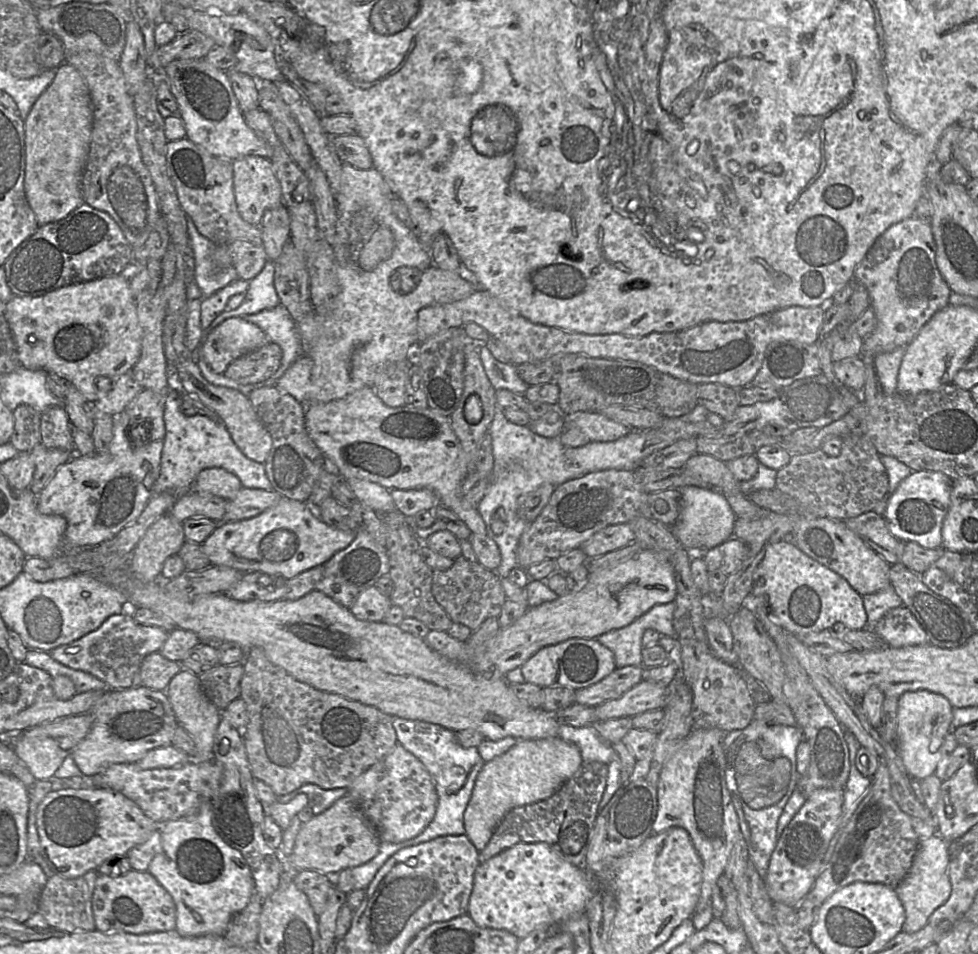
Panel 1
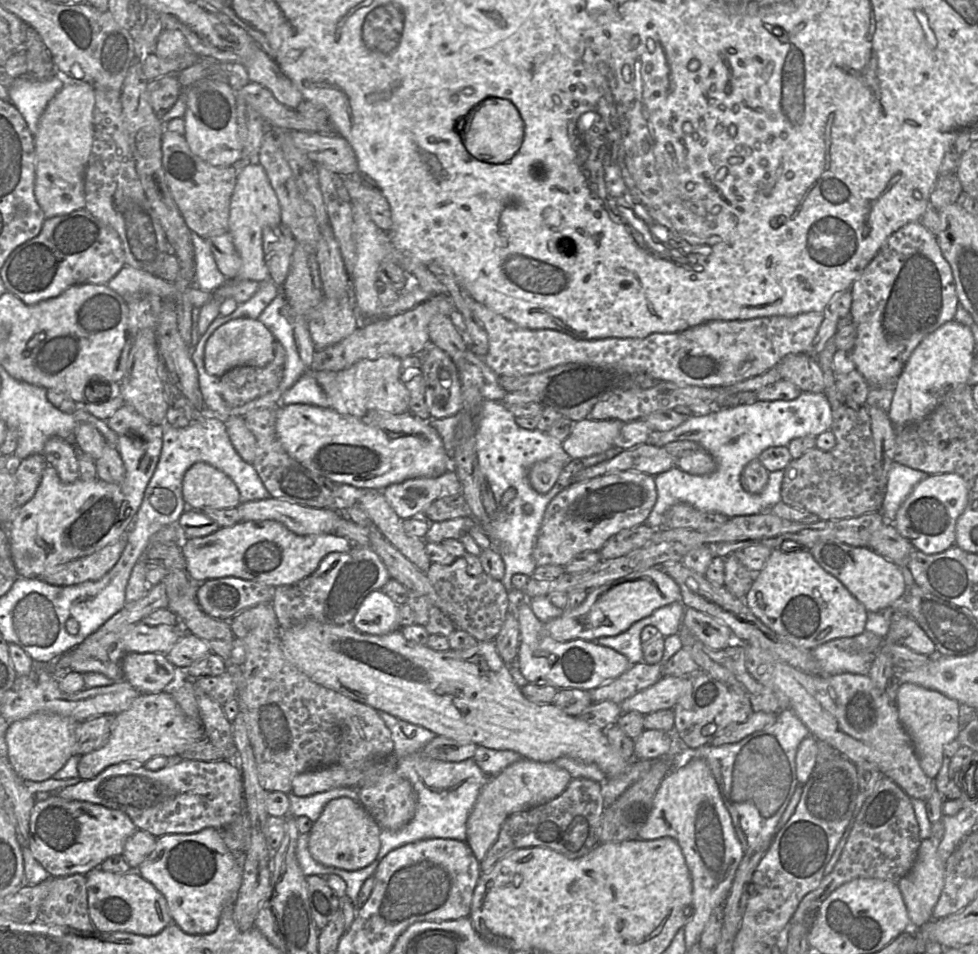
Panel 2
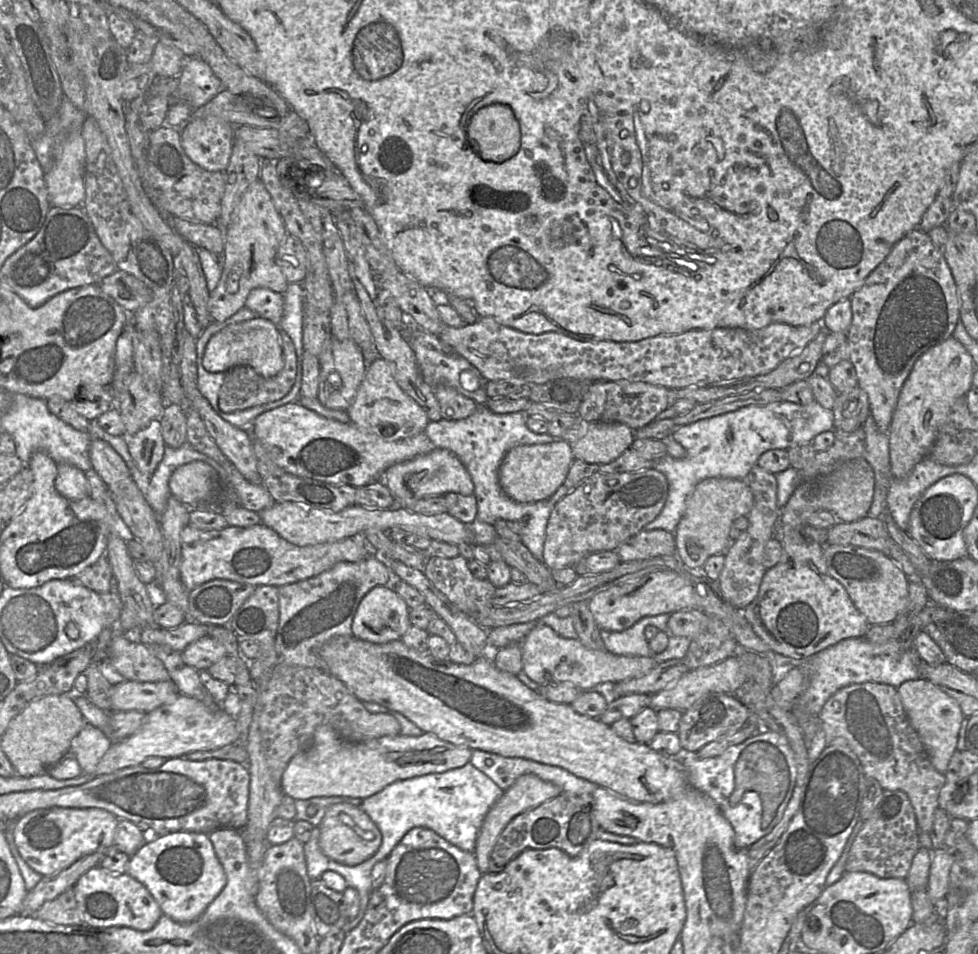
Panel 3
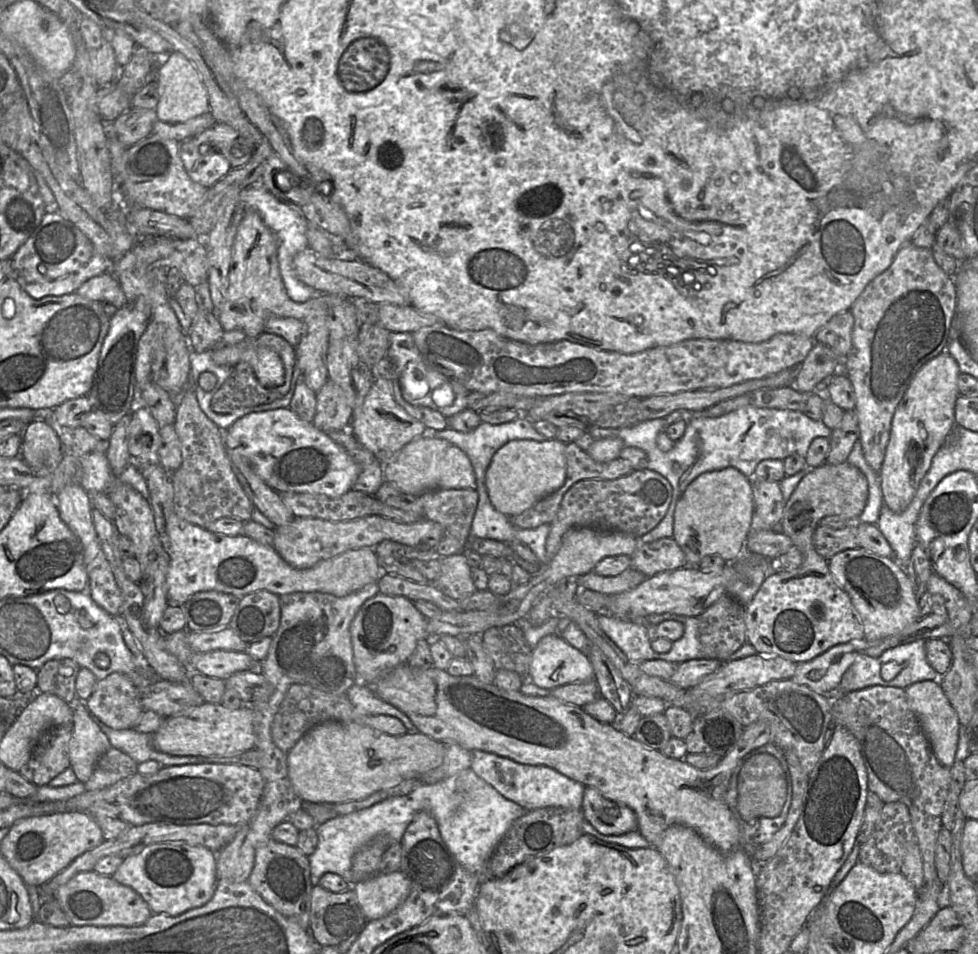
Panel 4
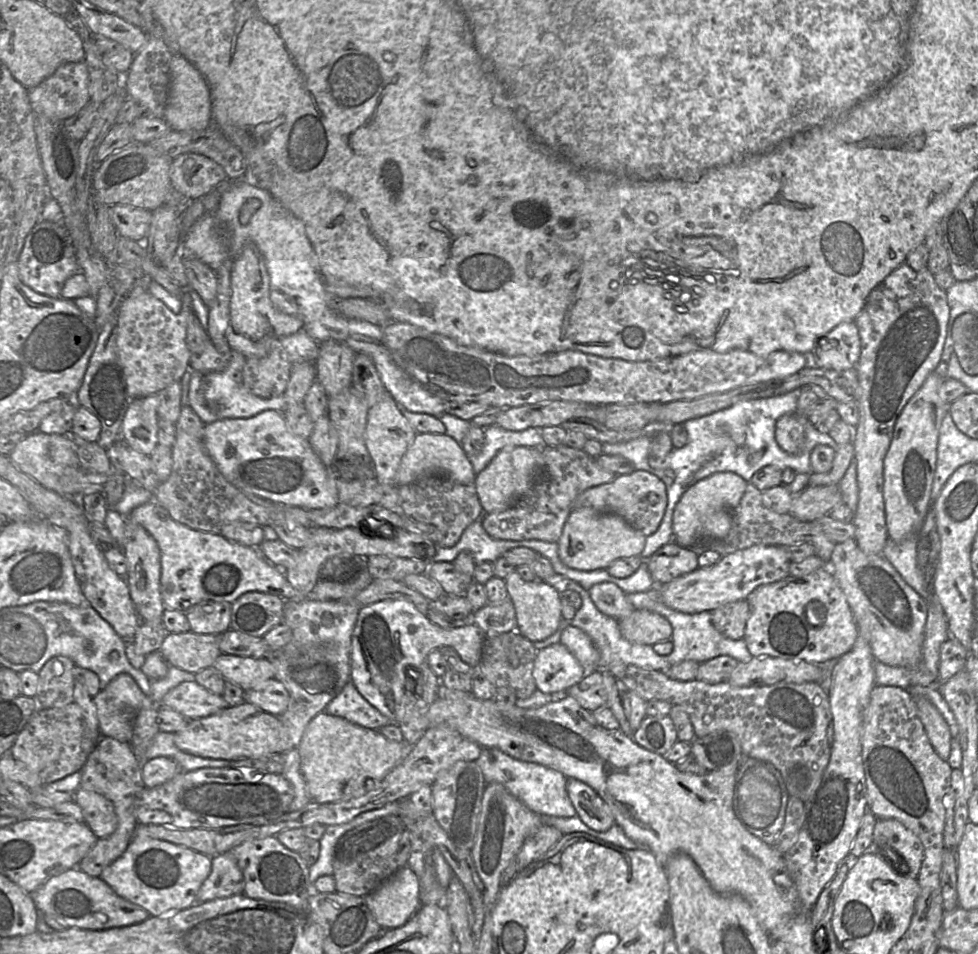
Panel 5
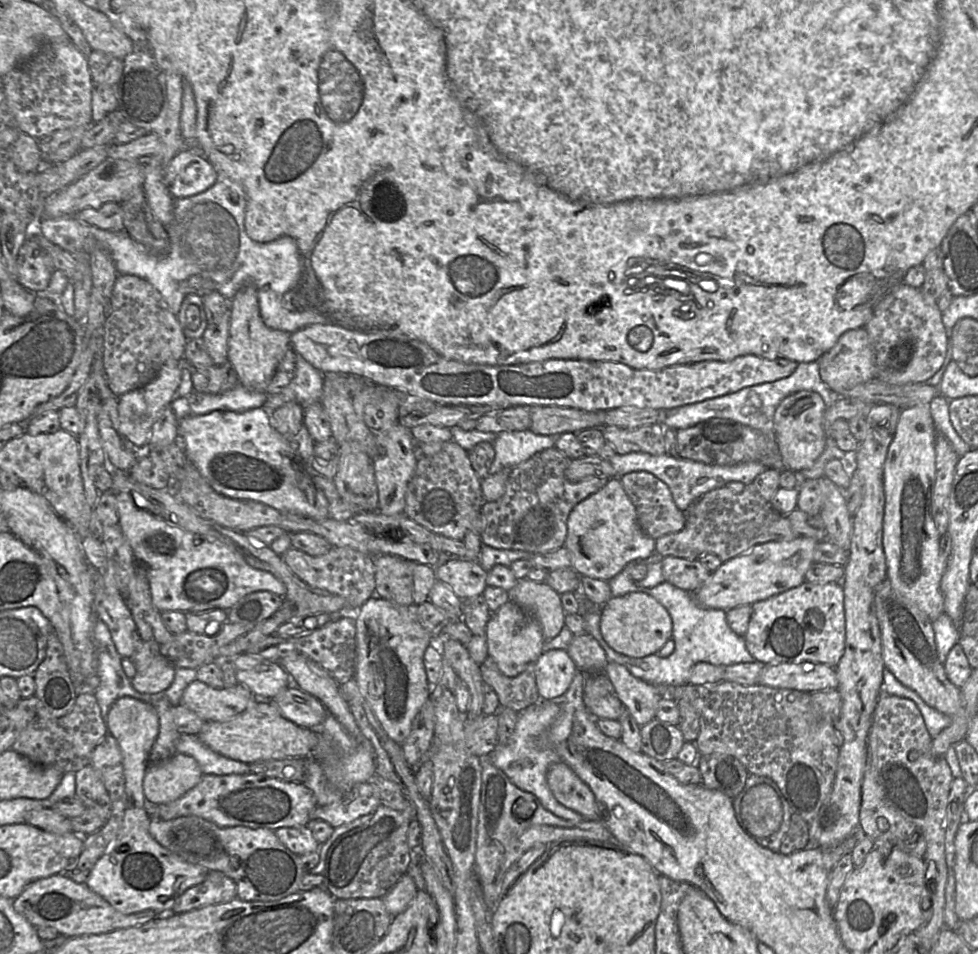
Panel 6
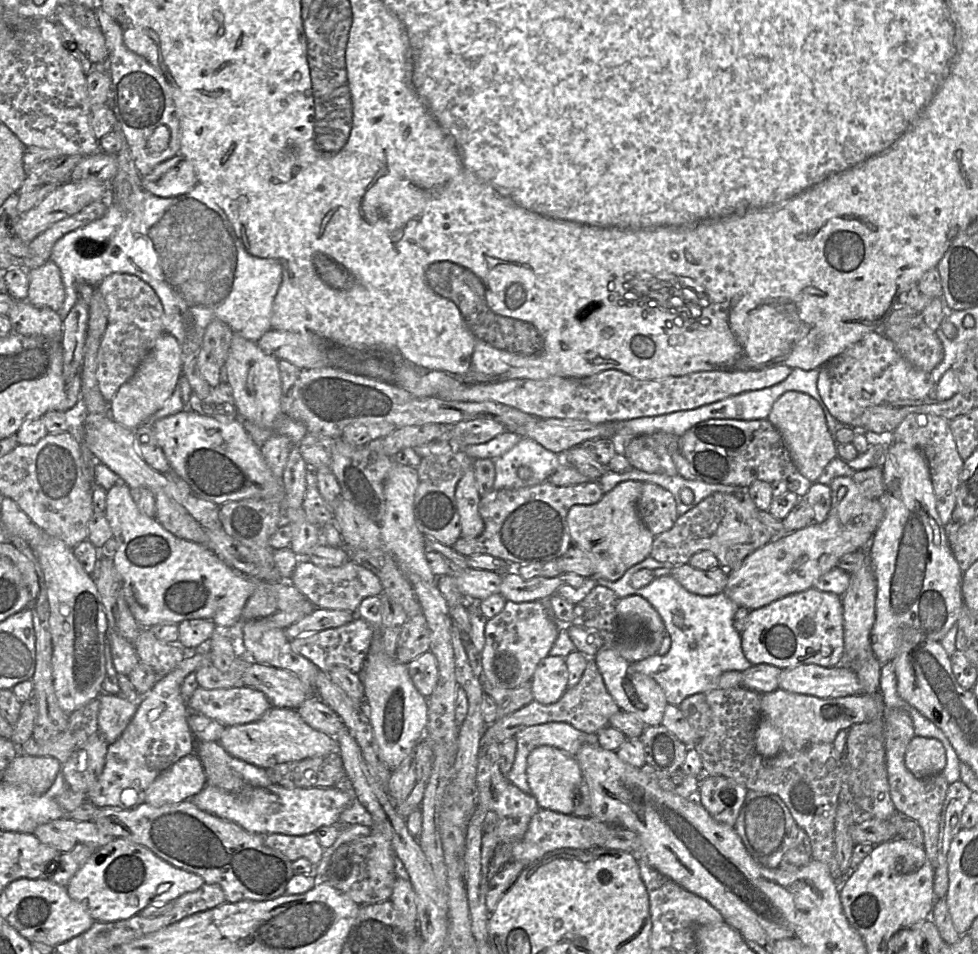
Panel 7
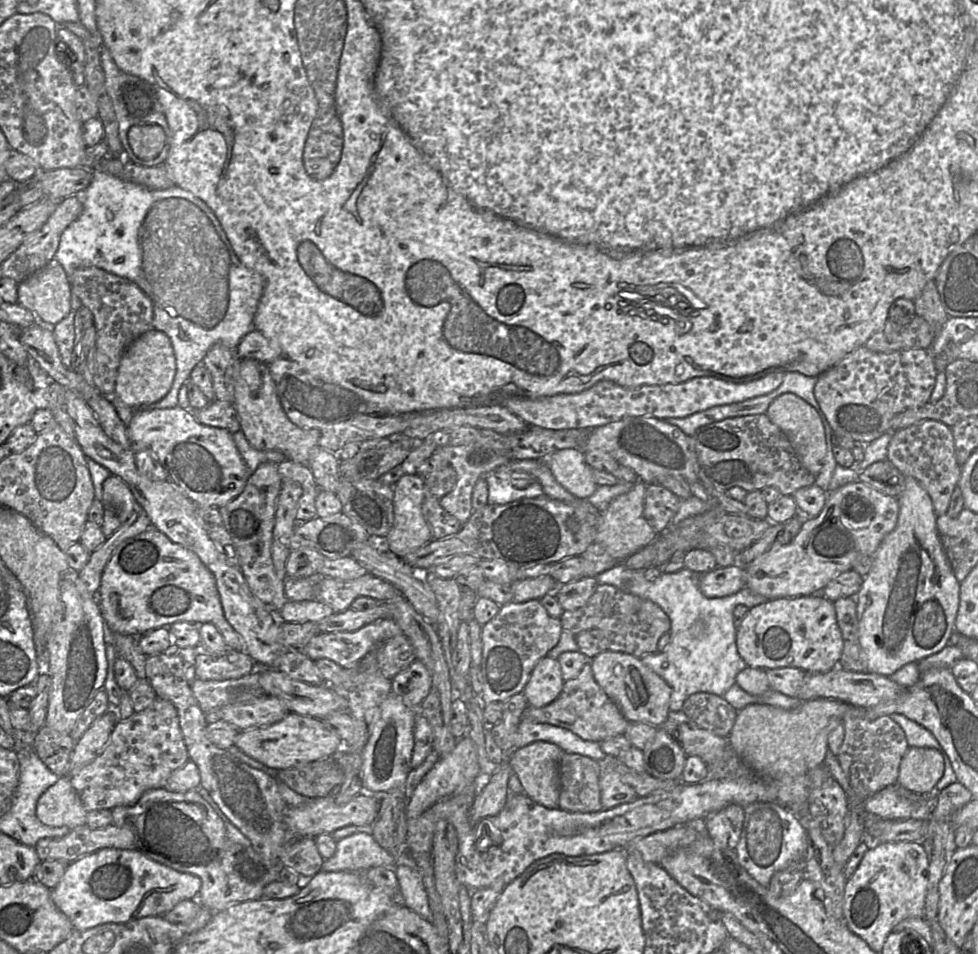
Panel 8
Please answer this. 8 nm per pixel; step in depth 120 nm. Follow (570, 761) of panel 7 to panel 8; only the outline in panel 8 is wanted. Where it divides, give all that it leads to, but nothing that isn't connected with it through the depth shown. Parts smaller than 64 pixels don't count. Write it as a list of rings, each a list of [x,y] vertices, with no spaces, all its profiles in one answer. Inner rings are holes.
[[[544,741],[506,753],[506,761],[523,786],[524,794],[549,809],[559,806],[559,763],[563,753],[557,745]]]

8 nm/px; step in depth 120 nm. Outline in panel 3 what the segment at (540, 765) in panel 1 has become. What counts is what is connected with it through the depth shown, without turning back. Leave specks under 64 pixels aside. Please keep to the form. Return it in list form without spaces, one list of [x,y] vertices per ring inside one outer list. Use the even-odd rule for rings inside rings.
[[[525,774],[520,776],[511,787],[503,792],[502,796],[496,801],[485,816],[476,839],[474,855],[481,874],[488,873],[489,856],[499,835],[506,825],[517,815],[534,809],[542,803],[559,796],[560,794],[561,790],[559,787],[540,779],[534,774]]]

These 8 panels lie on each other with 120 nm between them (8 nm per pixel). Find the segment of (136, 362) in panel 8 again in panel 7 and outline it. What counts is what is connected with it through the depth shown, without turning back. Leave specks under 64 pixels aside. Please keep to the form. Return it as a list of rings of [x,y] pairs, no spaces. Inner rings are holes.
[[[164,332],[139,364],[135,374],[125,382],[110,402],[110,416],[122,426],[135,430],[161,409],[173,394],[182,375],[181,348],[171,334]]]

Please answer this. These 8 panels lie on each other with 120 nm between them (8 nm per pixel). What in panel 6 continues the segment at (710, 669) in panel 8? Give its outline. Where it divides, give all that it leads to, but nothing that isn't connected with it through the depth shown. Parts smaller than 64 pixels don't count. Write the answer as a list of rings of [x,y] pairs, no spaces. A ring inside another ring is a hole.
[[[653,553],[645,559],[636,559],[629,563],[619,574],[608,580],[612,596],[623,596],[632,592],[644,592],[656,599],[669,613],[672,620],[672,640],[674,650],[667,657],[660,657],[656,653],[642,658],[629,657],[613,650],[603,639],[600,631],[602,607],[592,602],[581,588],[574,593],[578,601],[578,614],[584,620],[585,632],[592,635],[603,648],[608,661],[623,665],[636,678],[652,685],[683,685],[688,683],[692,666],[698,662],[708,662],[714,665],[726,666],[741,662],[756,661],[745,646],[743,636],[736,634],[726,621],[726,610],[712,609],[701,606],[694,594],[662,581],[652,588],[639,586],[630,576],[630,569],[636,564],[648,565],[661,561],[661,556]]]

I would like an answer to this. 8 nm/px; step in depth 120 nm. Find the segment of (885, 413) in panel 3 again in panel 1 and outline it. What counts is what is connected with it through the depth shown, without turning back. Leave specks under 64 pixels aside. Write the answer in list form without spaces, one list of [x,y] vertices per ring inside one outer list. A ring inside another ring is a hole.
[[[915,215],[893,224],[877,238],[855,270],[853,282],[860,283],[867,289],[870,306],[876,316],[875,329],[863,338],[862,357],[875,358],[898,347],[908,346],[931,317],[949,305],[952,292],[937,267],[936,244],[931,225],[922,222]]]

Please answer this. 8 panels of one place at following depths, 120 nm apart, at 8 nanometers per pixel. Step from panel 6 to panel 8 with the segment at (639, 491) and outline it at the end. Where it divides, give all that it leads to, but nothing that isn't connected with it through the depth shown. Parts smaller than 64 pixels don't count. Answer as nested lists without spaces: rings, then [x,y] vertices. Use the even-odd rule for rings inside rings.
[[[649,484],[646,488],[643,515],[648,524],[658,534],[670,524],[677,513],[681,499],[659,484]]]

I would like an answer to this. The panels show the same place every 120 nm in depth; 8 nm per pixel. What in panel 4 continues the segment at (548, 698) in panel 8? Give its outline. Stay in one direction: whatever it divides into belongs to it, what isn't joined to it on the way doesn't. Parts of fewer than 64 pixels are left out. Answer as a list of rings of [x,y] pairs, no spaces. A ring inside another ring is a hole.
[[[555,634],[541,638],[532,650],[529,681],[540,688],[553,690],[594,678],[587,653],[580,652]]]

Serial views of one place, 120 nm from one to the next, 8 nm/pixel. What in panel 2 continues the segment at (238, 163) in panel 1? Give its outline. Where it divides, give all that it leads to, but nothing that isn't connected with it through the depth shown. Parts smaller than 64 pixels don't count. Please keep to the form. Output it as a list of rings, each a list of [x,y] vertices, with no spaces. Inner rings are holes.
[[[254,161],[237,172],[236,184],[230,200],[228,234],[241,258],[241,268],[234,279],[229,281],[253,280],[261,282],[270,279],[270,273],[264,259],[262,232],[265,227],[281,223],[281,209],[278,198],[269,182],[264,168]]]

